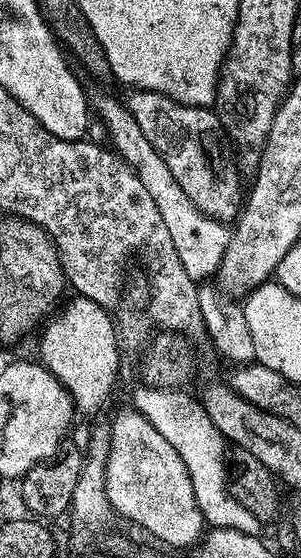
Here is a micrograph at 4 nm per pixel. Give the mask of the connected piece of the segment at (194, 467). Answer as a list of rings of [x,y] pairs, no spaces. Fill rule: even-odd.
[[[140,387],[140,390],[133,395],[132,401],[135,411],[149,420],[155,430],[182,457],[182,462],[189,471],[190,481],[193,483],[194,499],[197,500],[197,506],[205,522],[218,529],[259,534],[262,522],[229,496],[230,475],[226,470],[226,442],[218,427],[210,423],[210,415],[203,409],[201,402],[187,397],[184,391],[147,387]]]

